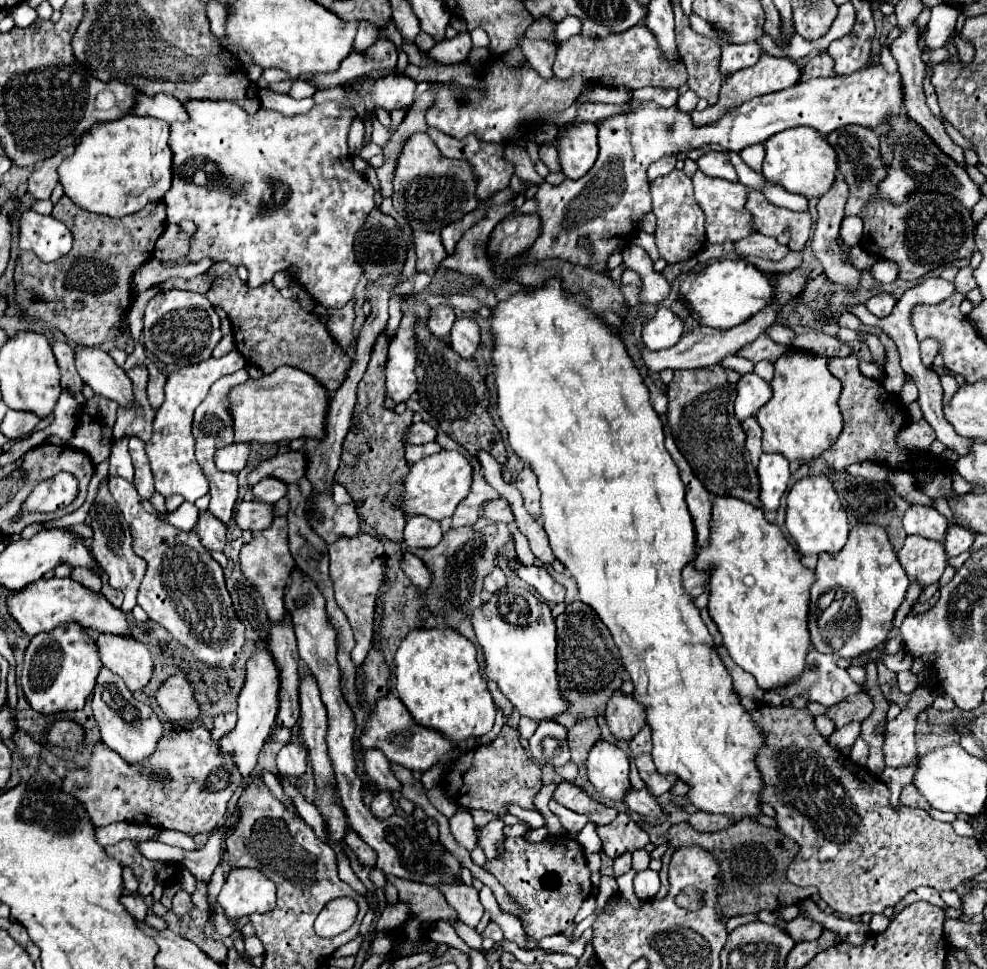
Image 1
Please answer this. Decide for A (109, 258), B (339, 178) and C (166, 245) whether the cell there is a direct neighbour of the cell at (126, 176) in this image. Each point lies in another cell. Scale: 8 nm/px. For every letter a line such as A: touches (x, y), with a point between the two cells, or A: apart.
A: touches (105, 214)
B: touches (172, 163)
C: apart

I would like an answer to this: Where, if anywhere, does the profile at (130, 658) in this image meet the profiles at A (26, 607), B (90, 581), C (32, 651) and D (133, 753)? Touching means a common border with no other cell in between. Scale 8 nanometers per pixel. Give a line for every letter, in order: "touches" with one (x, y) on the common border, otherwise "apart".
A: touches (117, 634)
B: apart
C: touches (99, 653)
D: touches (118, 676)

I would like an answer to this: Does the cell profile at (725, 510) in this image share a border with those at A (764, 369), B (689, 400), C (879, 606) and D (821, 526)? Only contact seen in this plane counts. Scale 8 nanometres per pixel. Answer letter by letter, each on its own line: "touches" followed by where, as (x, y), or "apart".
A: apart
B: touches (739, 499)
C: touches (808, 609)
D: touches (796, 549)

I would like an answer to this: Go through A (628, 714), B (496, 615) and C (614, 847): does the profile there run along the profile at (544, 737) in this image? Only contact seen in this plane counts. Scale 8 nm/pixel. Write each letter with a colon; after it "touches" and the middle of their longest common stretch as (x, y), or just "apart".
A: apart
B: touches (546, 720)
C: apart

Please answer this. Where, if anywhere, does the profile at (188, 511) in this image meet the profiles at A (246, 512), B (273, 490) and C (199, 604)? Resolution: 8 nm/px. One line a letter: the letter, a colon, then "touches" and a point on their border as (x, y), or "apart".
A: apart
B: apart
C: touches (175, 526)

